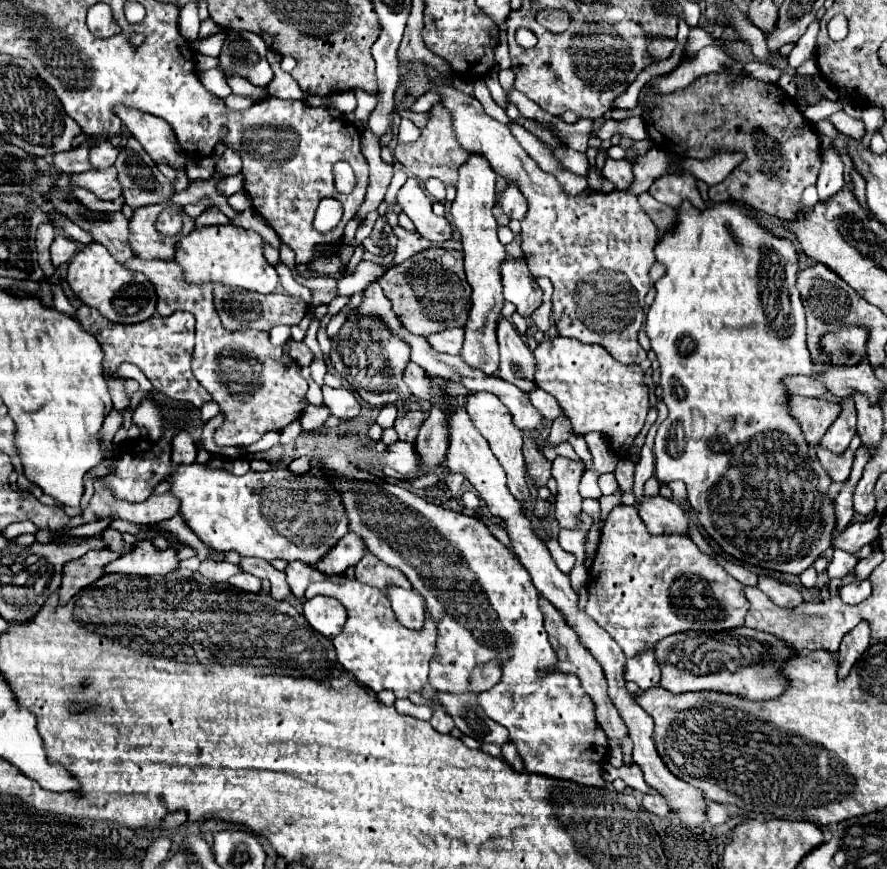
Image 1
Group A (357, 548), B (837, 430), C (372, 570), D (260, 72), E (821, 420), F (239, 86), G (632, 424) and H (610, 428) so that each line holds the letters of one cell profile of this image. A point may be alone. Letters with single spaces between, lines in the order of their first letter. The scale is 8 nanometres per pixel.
A
B
C
D
E
F
G H

